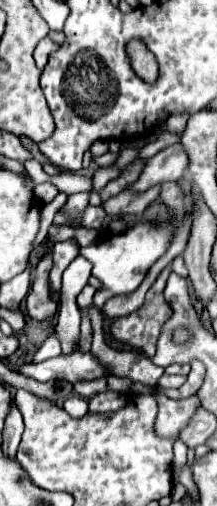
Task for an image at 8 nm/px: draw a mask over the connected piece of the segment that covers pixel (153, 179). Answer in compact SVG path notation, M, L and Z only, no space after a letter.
M171 144L165 150L157 152L153 158L149 158L139 174L139 178L127 186L131 192L145 192L147 188L159 184L159 182L169 182L169 180L179 180L185 170L187 170L187 154L181 144Z

